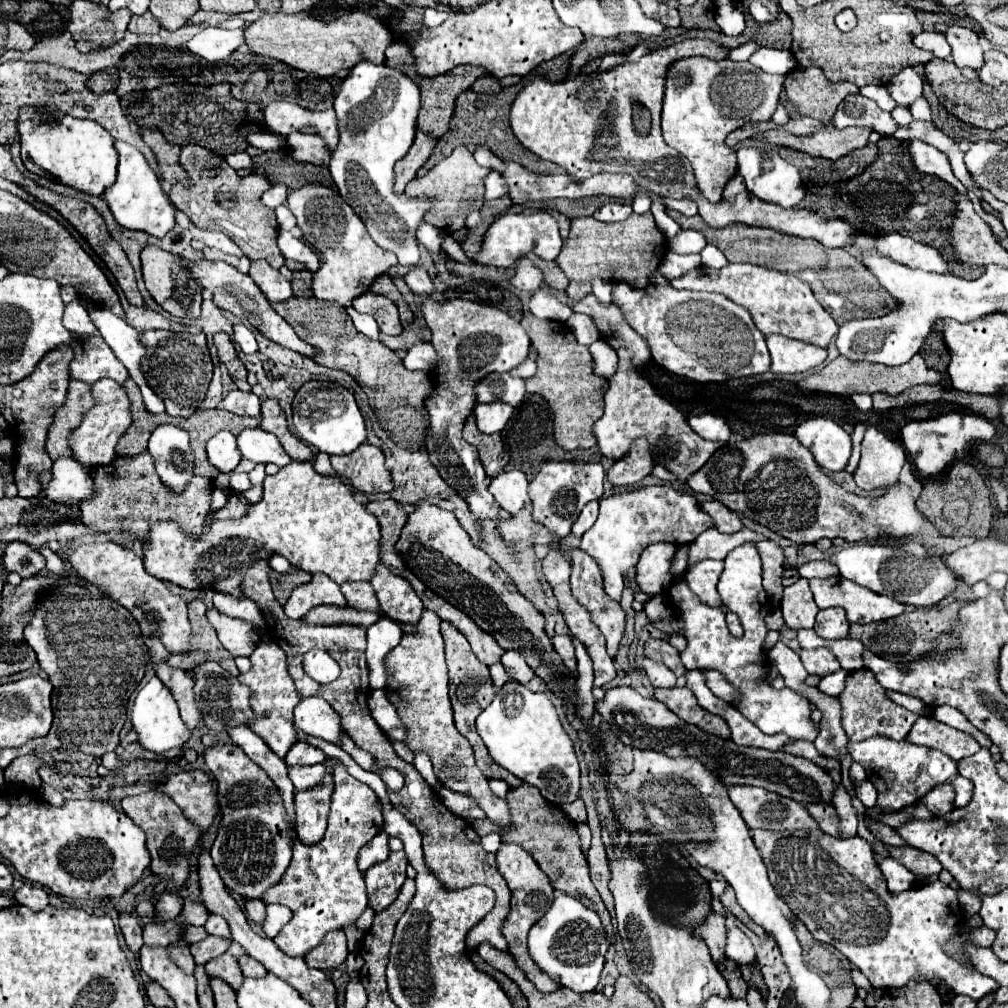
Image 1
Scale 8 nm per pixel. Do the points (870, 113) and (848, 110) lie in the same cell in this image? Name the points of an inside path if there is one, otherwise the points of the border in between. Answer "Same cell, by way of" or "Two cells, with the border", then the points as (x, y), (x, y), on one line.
Same cell, by way of (861, 102)

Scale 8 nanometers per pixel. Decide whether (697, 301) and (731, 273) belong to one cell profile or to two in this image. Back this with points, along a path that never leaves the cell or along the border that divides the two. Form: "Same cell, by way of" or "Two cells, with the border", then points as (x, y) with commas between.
Two cells, with the border (670, 285), (677, 289), (710, 291), (724, 294), (732, 302), (748, 310), (756, 328), (765, 337)

